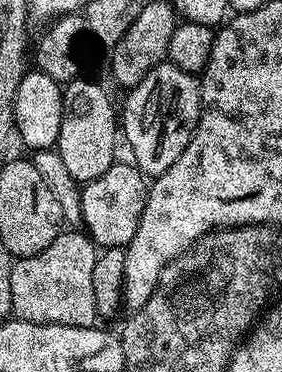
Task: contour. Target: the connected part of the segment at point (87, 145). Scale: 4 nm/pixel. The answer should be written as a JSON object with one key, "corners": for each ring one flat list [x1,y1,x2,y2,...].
{"corners":[[81,75,75,81,63,86,62,127,54,149,60,153,66,170,77,183,87,183,106,175,117,160,116,137,118,141,118,109,112,106,108,93,96,81,87,81]]}

